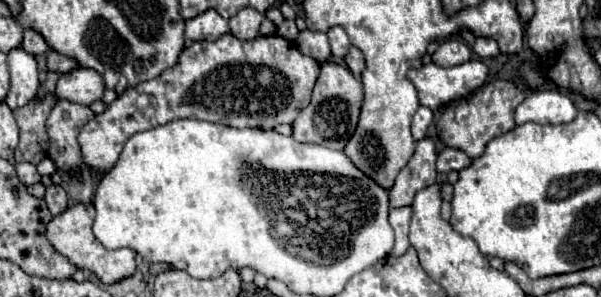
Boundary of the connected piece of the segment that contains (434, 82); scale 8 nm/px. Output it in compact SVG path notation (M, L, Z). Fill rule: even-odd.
M469 60L453 68L441 68L431 62L421 68L413 68L407 74L417 88L419 102L431 110L469 96L485 84L487 76L489 68L481 60Z

